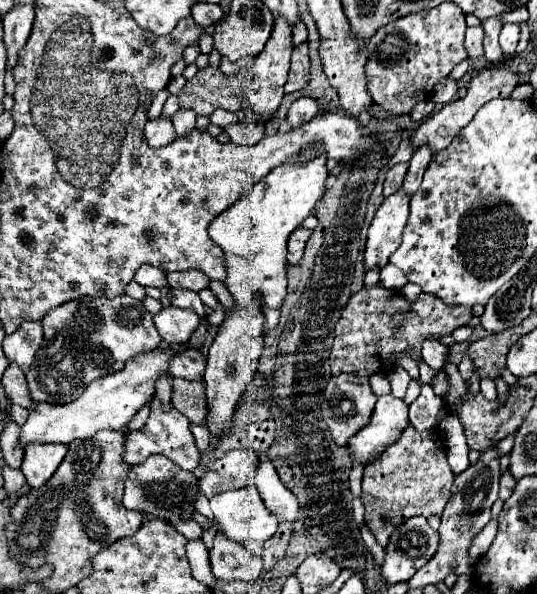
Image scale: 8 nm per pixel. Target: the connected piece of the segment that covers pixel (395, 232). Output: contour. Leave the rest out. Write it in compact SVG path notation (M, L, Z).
M399 189L395 195L385 197L385 201L379 205L367 235L367 249L365 249L367 269L387 265L391 253L399 247L401 233L409 217L409 201L411 197L403 189Z

